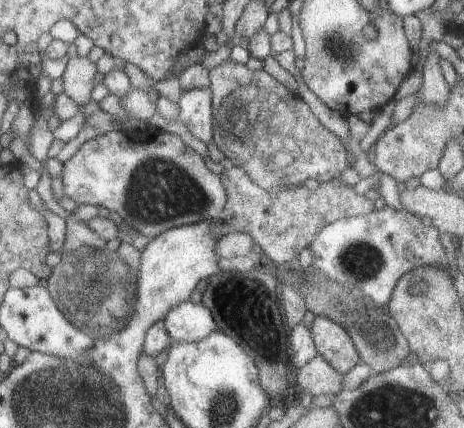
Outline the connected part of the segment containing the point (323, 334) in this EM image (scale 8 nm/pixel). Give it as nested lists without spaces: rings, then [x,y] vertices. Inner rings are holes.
[[[313,316],[310,325],[315,351],[341,375],[356,366],[359,361],[350,337],[336,322],[323,316]]]

